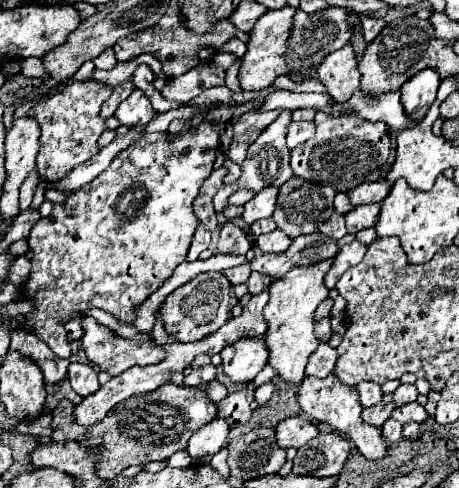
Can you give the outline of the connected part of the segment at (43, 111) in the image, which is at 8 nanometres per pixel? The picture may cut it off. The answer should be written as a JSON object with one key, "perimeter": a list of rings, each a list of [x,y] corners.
{"perimeter":[[[71,81],[63,91],[31,107],[31,117],[39,123],[39,129],[41,129],[37,173],[41,175],[43,181],[61,179],[75,165],[81,165],[99,153],[97,139],[107,129],[99,113],[101,113],[101,105],[109,99],[111,93],[113,93],[111,87],[97,81]]]}

